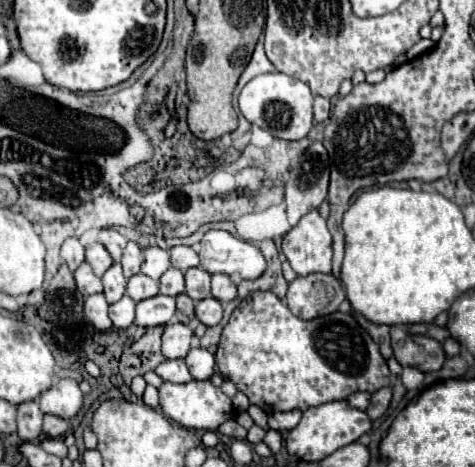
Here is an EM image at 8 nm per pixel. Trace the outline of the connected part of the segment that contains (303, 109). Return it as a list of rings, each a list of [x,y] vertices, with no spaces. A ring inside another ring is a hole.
[[[281,72],[255,76],[255,80],[247,82],[239,94],[239,108],[243,116],[251,124],[257,124],[255,133],[260,134],[260,139],[256,143],[249,144],[261,149],[269,148],[275,139],[301,140],[301,138],[306,138],[311,126],[317,123],[315,122],[315,98],[317,95],[311,94],[311,88],[299,78],[293,78]],[[258,126],[261,126],[263,130]]]

